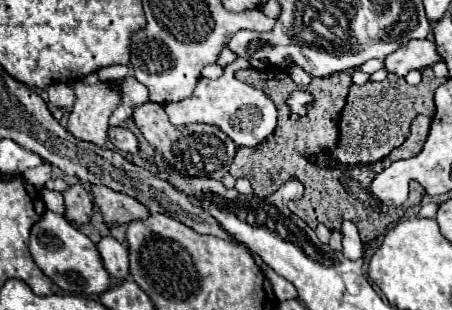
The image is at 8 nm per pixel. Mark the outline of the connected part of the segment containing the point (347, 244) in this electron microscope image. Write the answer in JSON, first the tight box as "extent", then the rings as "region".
{"extent":[342,222,362,260],"region":[[[342,222],[342,244],[344,244],[344,256],[348,260],[358,260],[362,256],[362,242],[360,242],[360,234],[358,234],[358,228],[354,222]]]}

